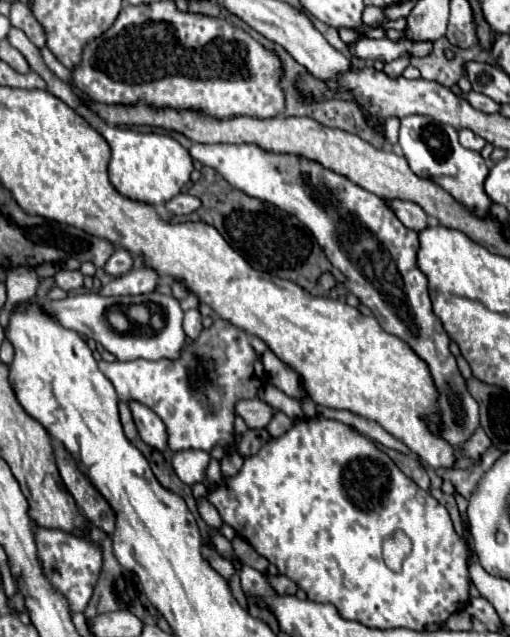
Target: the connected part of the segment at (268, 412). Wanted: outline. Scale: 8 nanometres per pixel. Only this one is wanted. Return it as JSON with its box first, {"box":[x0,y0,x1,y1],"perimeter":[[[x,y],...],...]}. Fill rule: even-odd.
{"box":[237,398,277,428],"perimeter":[[[253,398],[237,402],[237,414],[247,422],[249,428],[265,428],[277,410],[267,402]]]}

